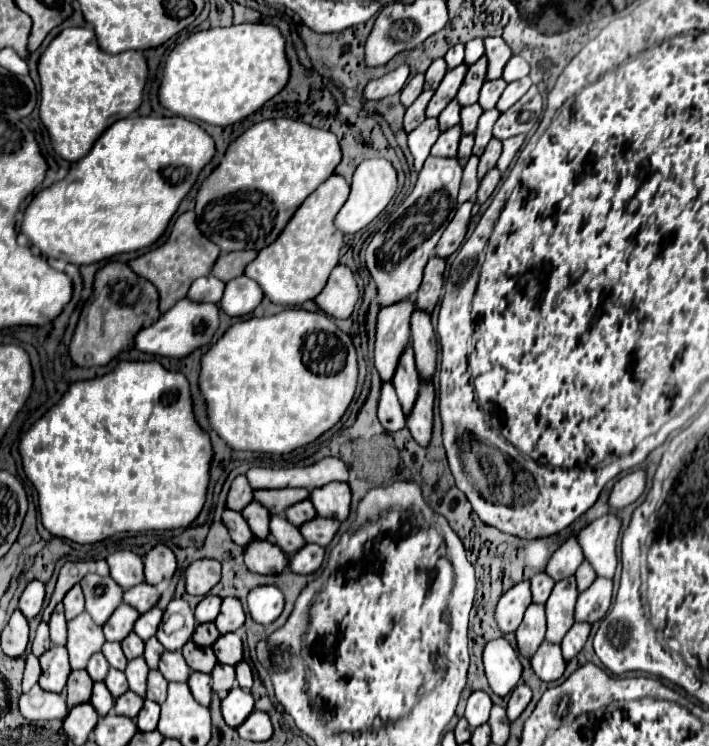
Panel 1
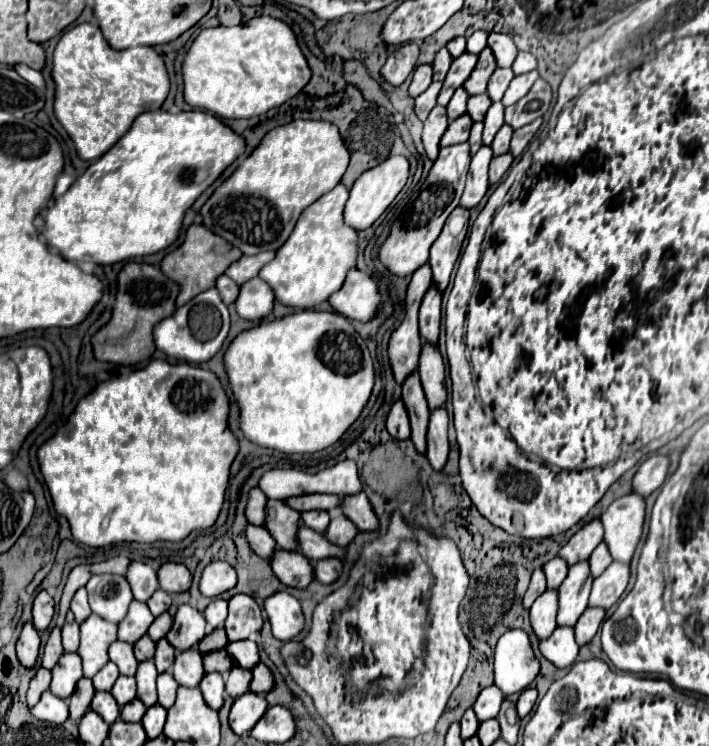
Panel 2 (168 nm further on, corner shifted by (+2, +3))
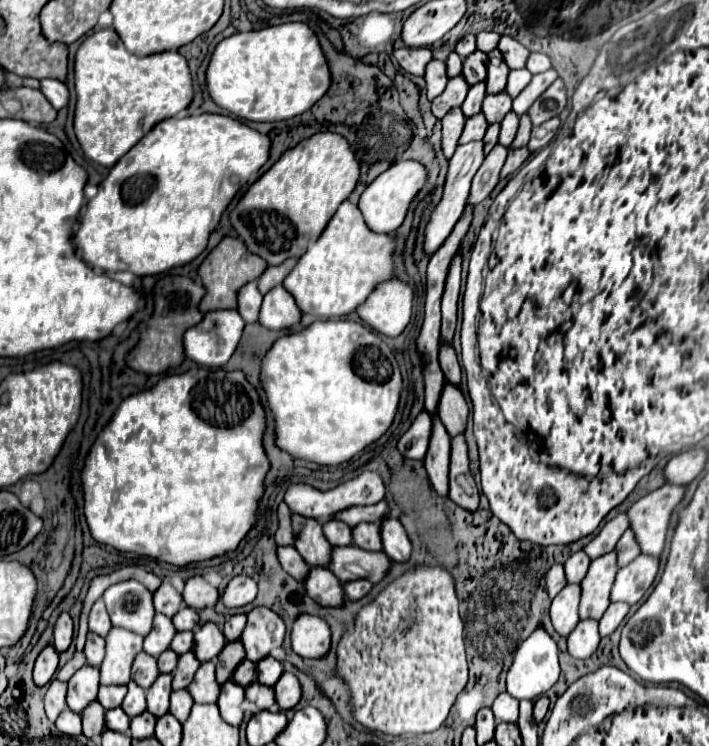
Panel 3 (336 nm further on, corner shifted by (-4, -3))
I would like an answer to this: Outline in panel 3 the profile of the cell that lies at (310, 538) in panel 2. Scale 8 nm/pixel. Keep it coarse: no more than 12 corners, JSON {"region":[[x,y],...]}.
{"region":[[350,545],[334,547],[328,569],[342,583],[380,583],[392,561]]}

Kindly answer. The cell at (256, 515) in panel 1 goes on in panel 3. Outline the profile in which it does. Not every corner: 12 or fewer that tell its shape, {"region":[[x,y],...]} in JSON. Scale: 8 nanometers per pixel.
{"region":[[292,517],[296,551],[310,567],[330,565],[330,545],[322,525]]}

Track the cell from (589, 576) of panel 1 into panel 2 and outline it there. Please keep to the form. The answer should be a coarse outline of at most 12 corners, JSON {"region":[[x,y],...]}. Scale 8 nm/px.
{"region":[[606,545],[592,551],[590,573],[598,577],[612,563]]}

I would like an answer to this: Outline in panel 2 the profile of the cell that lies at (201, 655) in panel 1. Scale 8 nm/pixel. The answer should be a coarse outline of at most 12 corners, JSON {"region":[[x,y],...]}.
{"region":[[224,649],[204,653],[204,671],[226,673],[232,659]]}

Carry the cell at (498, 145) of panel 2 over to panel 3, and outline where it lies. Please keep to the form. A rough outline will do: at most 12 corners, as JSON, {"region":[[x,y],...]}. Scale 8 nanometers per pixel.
{"region":[[528,113],[520,115],[516,139],[510,145],[526,147],[530,133],[532,121]]}

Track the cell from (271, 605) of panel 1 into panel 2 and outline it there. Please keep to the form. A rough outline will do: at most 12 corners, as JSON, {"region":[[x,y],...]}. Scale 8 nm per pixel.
{"region":[[288,591],[264,599],[272,633],[294,639],[304,625],[300,603]]}

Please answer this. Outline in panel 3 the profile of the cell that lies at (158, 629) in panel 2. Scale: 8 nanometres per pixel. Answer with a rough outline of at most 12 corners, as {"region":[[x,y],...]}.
{"region":[[176,633],[172,649],[178,655],[192,651],[194,633]]}

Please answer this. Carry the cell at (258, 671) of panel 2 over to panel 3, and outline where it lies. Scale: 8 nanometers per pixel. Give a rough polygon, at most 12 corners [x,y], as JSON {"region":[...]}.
{"region":[[284,673],[274,685],[282,711],[296,707],[302,697],[296,675]]}

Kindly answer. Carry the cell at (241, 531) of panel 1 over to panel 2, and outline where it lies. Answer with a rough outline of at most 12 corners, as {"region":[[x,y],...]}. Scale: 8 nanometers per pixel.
{"region":[[246,525],[250,549],[270,559],[276,541],[264,527]]}

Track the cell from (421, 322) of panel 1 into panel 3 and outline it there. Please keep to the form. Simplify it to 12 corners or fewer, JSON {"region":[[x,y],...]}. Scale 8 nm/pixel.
{"region":[[446,383],[438,417],[450,437],[466,431],[468,403]]}

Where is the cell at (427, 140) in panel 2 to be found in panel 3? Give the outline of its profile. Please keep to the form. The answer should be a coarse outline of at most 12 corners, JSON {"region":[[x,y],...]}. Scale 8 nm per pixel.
{"region":[[460,107],[442,117],[442,151],[448,159],[458,147],[466,117]]}

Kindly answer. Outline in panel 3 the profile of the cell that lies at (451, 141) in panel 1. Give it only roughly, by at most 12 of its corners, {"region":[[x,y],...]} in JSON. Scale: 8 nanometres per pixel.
{"region":[[482,113],[468,117],[460,145],[482,139],[488,121]]}

